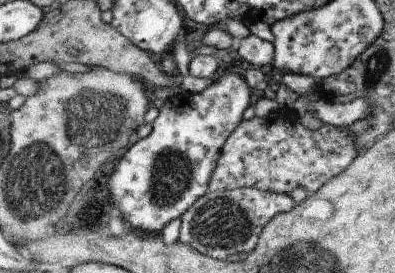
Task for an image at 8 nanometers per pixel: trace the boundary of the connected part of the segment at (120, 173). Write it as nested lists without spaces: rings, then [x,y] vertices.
[[[222,69],[206,91],[198,95],[183,91],[164,102],[151,134],[123,156],[110,179],[112,201],[129,230],[162,233],[170,221],[182,218],[209,193],[222,147],[254,102],[246,77],[228,69]]]

